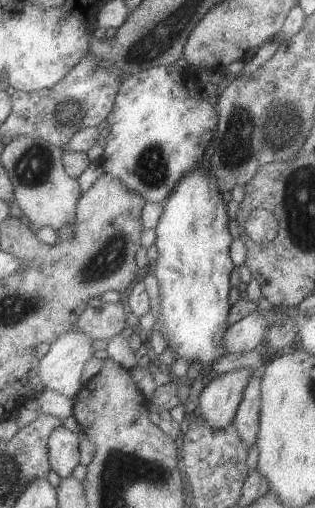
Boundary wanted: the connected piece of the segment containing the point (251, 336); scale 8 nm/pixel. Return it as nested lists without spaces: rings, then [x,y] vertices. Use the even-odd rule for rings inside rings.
[[[255,311],[225,330],[223,349],[225,354],[248,352],[257,348],[265,339],[268,325],[261,312]]]

